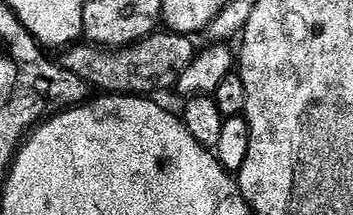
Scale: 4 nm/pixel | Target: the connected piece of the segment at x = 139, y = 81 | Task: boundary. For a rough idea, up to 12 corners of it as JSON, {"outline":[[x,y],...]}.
{"outline":[[157,31],[122,49],[63,50],[64,68],[104,95],[175,90],[191,36]]}

